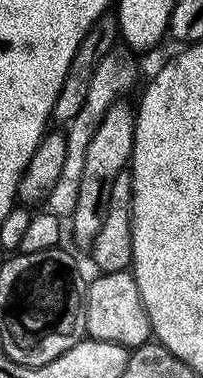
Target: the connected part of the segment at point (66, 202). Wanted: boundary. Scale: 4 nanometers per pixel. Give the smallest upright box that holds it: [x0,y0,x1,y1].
[46,49,137,217]

